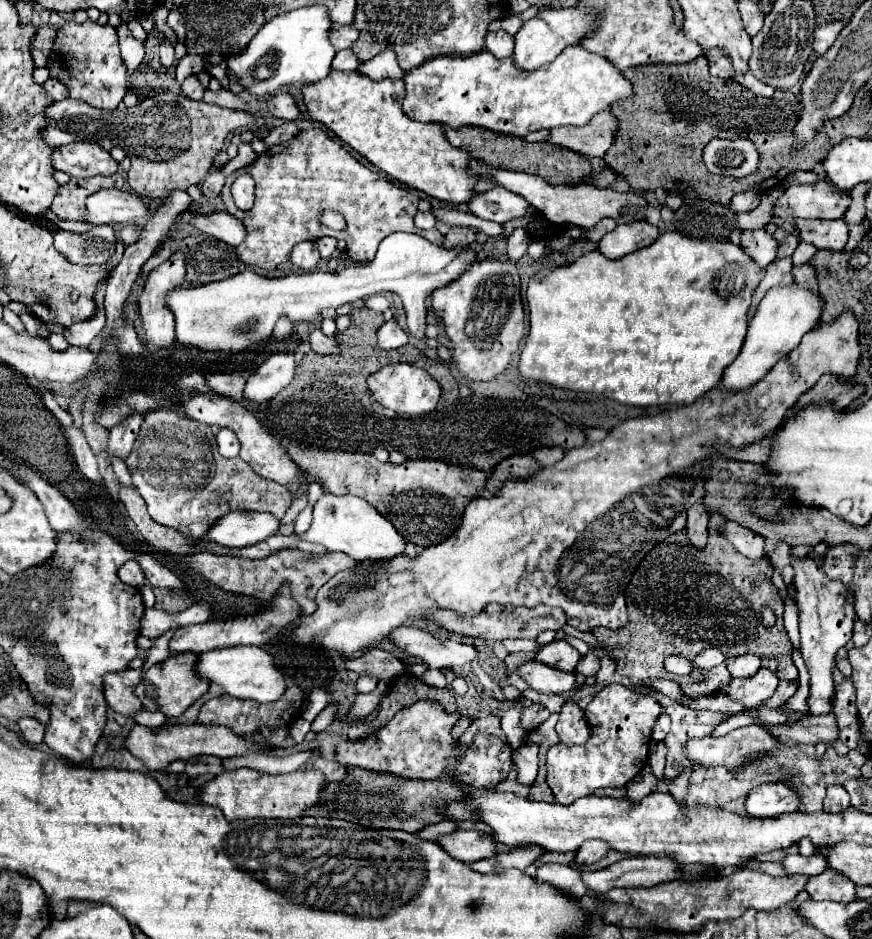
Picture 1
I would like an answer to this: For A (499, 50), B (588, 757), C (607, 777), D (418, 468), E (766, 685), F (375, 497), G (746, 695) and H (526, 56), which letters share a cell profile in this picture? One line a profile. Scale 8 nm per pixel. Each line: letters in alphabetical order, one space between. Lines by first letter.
A
B C
D F
E G
H

